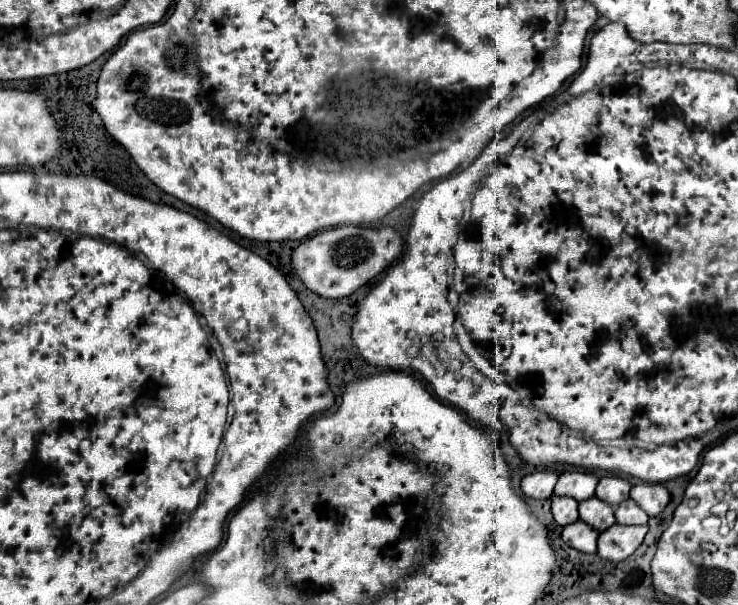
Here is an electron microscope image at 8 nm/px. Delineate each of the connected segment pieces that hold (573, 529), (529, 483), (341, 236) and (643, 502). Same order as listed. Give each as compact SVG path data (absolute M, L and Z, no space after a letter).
M574 521L570 525L564 527L562 531L562 539L582 551L582 553L596 553L596 539L598 539L598 533L594 533L594 529L590 529L590 525L586 525L584 521Z
M544 469L544 471L534 471L530 475L526 475L522 479L522 491L528 497L536 497L536 499L550 499L554 495L554 485L558 481L560 473L552 471L552 469Z
M336 227L326 229L300 243L292 255L294 269L302 283L326 299L342 299L352 295L356 289L364 287L376 275L380 275L388 265L402 257L404 239L392 227Z
M638 483L632 487L630 497L634 497L634 501L650 517L656 517L666 509L666 505L670 501L670 491L662 483Z

